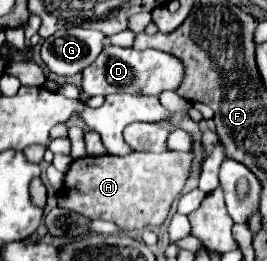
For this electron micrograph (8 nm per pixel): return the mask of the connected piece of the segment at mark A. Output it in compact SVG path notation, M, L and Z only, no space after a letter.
M130 152L128 156L112 156L112 154L102 154L102 156L84 156L80 160L74 160L64 174L62 182L62 194L58 196L58 204L74 210L82 216L88 218L100 218L118 224L122 230L140 230L144 226L160 226L170 210L172 200L180 194L186 178L188 178L188 168L190 168L192 156L188 152Z

